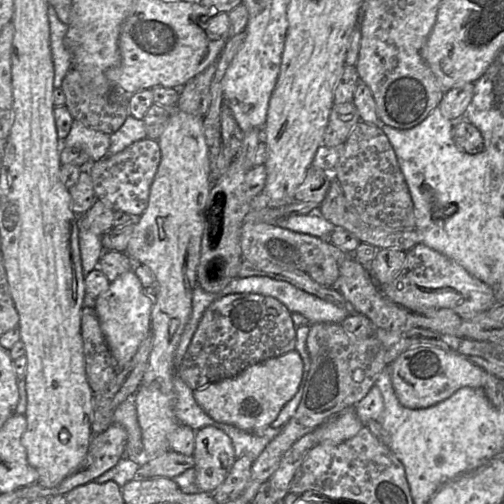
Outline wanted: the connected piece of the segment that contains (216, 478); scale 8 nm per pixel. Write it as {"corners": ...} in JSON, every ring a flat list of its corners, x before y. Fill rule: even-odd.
{"corners":[[215,426,195,431,193,458,199,492,213,492,219,487,236,460,231,439]]}

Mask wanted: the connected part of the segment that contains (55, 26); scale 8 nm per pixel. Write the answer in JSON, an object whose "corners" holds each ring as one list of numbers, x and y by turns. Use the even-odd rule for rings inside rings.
{"corners":[[50,5,47,14,50,27,50,48,54,65,54,88,61,88,64,77,72,68,72,55,66,45,68,27,61,22,54,8]]}

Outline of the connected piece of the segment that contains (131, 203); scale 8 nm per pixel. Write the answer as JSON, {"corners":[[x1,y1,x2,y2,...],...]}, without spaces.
{"corners":[[146,137,115,155,91,162,87,168,96,197,109,204,114,211,122,210,134,216,142,215,148,206,150,187,160,160,161,150,158,141]]}

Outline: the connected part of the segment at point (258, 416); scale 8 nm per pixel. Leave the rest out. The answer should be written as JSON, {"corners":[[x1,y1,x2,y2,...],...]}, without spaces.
{"corners":[[296,351,253,364,238,375,208,384,194,391,197,404,216,422,248,432,263,432,277,418,283,406,297,393,303,361]]}

